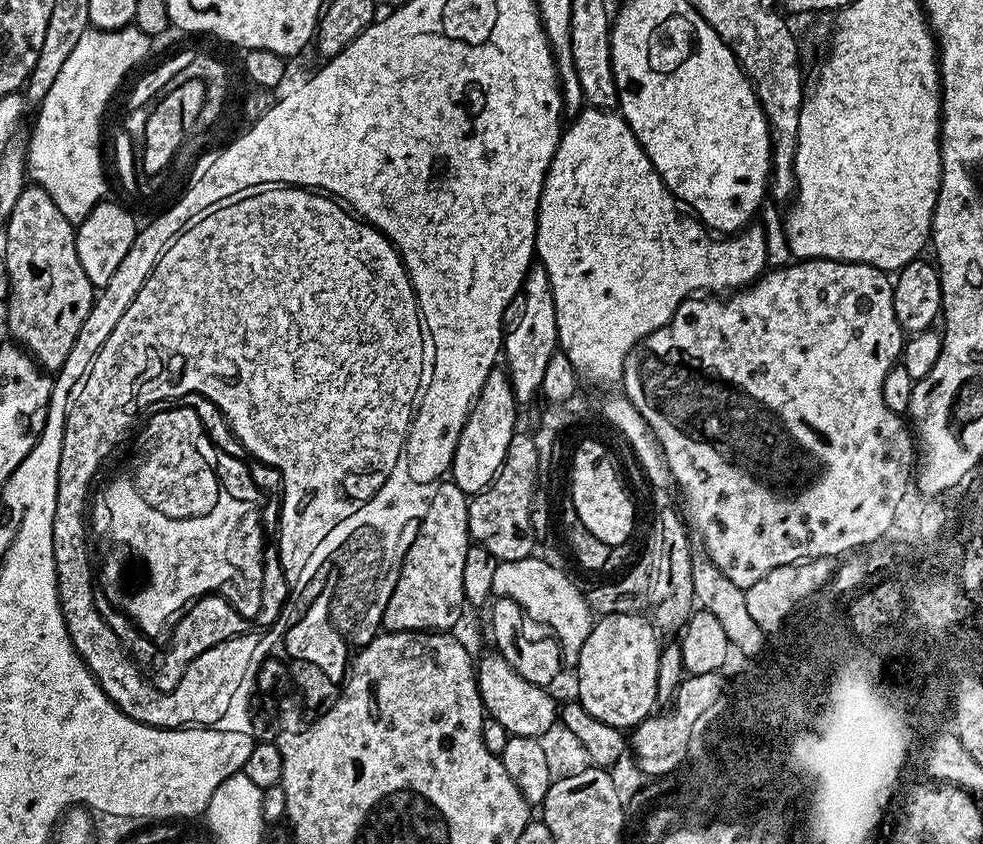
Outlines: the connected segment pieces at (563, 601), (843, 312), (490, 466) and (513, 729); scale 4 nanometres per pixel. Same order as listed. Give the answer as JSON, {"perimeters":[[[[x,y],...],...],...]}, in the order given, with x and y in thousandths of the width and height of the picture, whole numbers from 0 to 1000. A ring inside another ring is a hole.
{"perimeters":[[[[542,656],[530,664],[508,665],[503,675],[501,704],[505,709],[514,706],[527,713],[538,736],[558,739],[561,752],[569,762],[573,786],[582,789],[590,778],[592,765],[596,765],[596,756],[600,756],[604,726],[598,718],[595,698],[586,697],[585,690],[572,674],[565,673],[557,664],[548,664],[547,659]]],[[[815,308],[813,310],[806,310],[803,318],[793,318],[790,322],[785,321],[778,321],[777,326],[768,336],[755,341],[751,346],[738,350],[736,353],[701,353],[693,358],[690,367],[686,367],[682,382],[678,382],[678,386],[665,391],[657,400],[653,400],[643,411],[641,419],[637,419],[635,448],[633,451],[634,468],[638,469],[639,475],[647,482],[649,491],[653,491],[653,495],[659,501],[659,507],[669,519],[671,532],[675,536],[678,547],[684,558],[687,577],[689,579],[692,577],[692,583],[696,586],[697,603],[695,602],[695,605],[698,608],[706,630],[706,624],[708,624],[708,630],[712,634],[713,642],[716,643],[713,645],[715,653],[719,654],[721,661],[726,666],[726,671],[730,671],[730,675],[734,675],[734,680],[739,680],[739,685],[743,685],[743,690],[747,690],[747,694],[758,699],[763,694],[767,694],[767,690],[771,690],[771,685],[779,685],[779,680],[783,680],[783,675],[791,675],[791,671],[812,668],[820,664],[851,661],[850,659],[857,658],[858,654],[867,654],[870,649],[879,649],[882,645],[889,643],[890,640],[898,641],[909,615],[914,595],[917,594],[922,582],[923,573],[930,569],[929,513],[926,511],[923,501],[920,504],[916,499],[919,498],[917,489],[907,488],[905,481],[901,481],[901,476],[897,472],[897,453],[901,448],[903,440],[917,425],[922,402],[914,377],[909,372],[908,333],[889,315],[885,315],[884,313],[867,313],[863,308]]],[[[506,434],[494,448],[488,468],[484,470],[484,477],[476,491],[476,499],[470,505],[466,528],[458,546],[459,572],[465,573],[474,585],[489,583],[501,572],[515,543],[519,519],[526,511],[525,487],[527,480],[517,451],[517,443],[512,435]]],[[[497,771],[497,777],[487,778],[483,788],[484,812],[488,819],[488,831],[492,833],[493,845],[499,852],[511,855],[518,872],[543,872],[553,874],[553,871],[567,861],[568,831],[557,821],[556,814],[535,808],[531,799],[527,799],[515,784],[515,780],[508,773]]]]}

